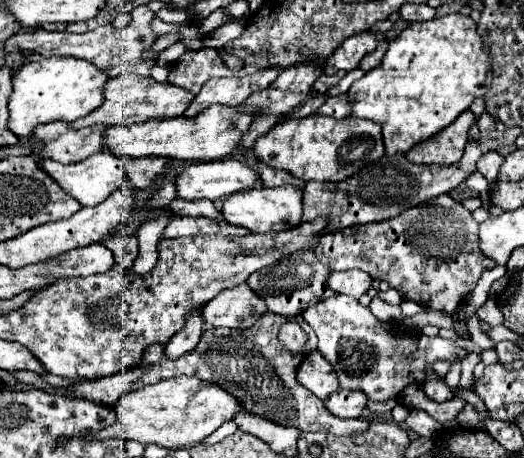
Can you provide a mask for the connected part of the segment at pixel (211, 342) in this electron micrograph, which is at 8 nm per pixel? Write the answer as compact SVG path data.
M267 311L253 327L247 329L207 329L191 353L179 361L165 359L155 367L147 367L143 377L137 379L133 387L137 389L149 383L157 383L169 379L169 375L193 375L217 383L225 391L231 391L231 395L243 403L245 411L267 415L267 419L275 419L275 423L287 423L291 427L299 427L301 431L325 431L333 435L353 435L367 431L369 421L335 419L335 415L331 415L323 403L311 395L311 391L297 383L295 367L301 363L301 359L287 353L287 349L277 339L281 325L287 321L289 319Z

